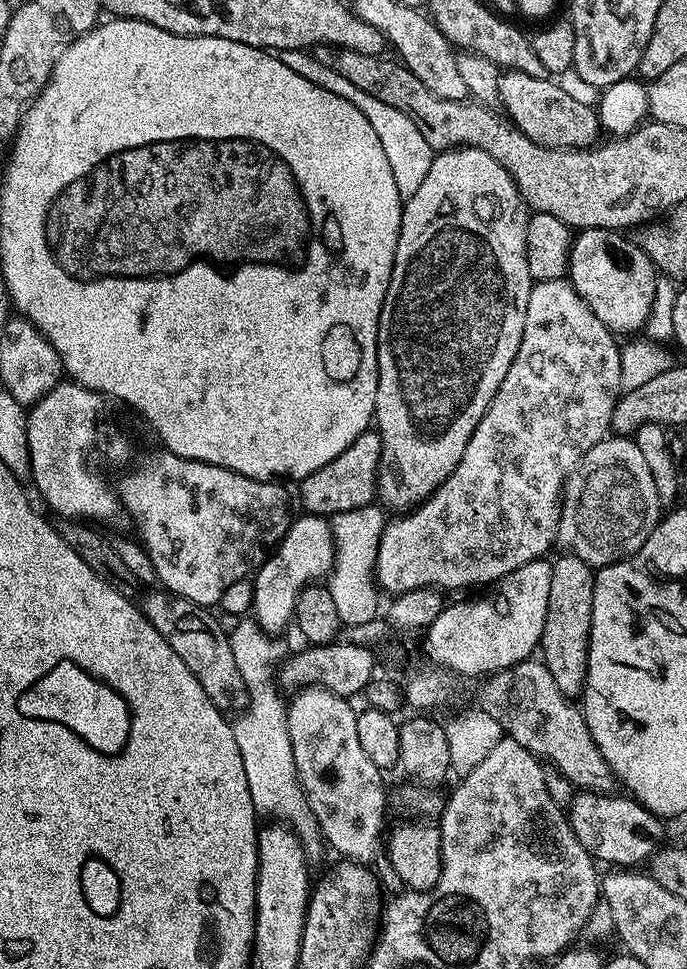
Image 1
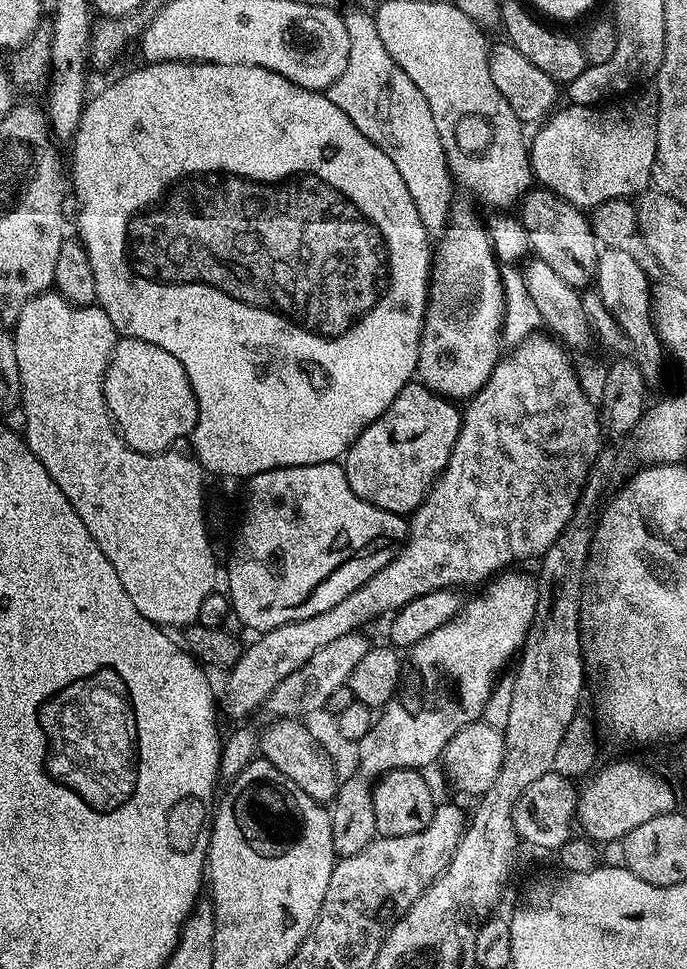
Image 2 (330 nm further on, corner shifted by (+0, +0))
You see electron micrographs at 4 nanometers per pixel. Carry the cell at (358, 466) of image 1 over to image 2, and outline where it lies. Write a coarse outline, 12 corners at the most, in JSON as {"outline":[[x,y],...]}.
{"outline":[[401,394],[342,457],[350,490],[411,514],[462,412]]}

